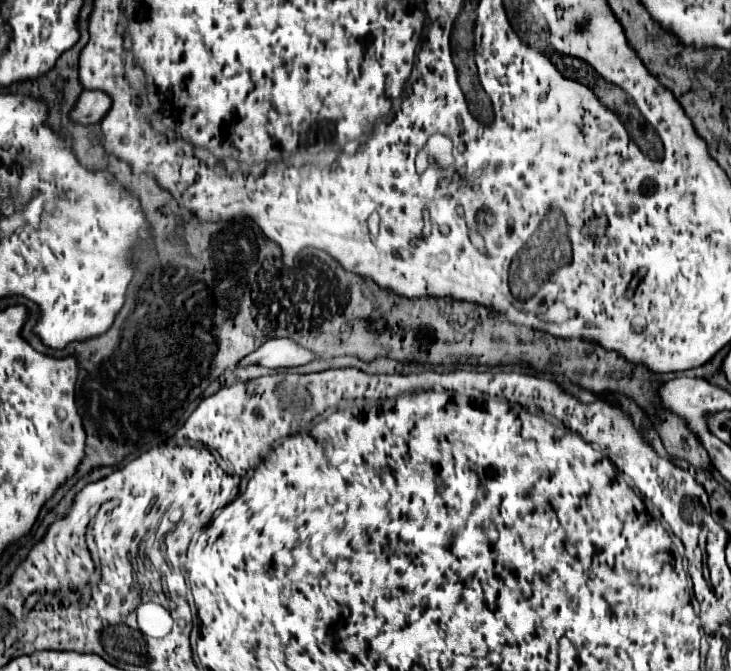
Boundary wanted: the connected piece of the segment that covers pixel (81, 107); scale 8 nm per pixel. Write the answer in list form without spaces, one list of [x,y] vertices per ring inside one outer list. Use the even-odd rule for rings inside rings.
[[[84,90],[70,116],[74,118],[74,122],[80,122],[80,124],[96,124],[108,114],[110,106],[112,106],[112,98],[106,92]]]

